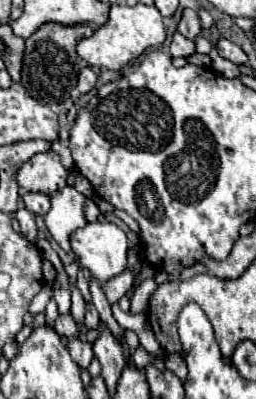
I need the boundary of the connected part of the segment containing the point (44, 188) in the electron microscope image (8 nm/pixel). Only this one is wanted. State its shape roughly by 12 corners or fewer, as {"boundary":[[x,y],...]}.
{"boundary":[[56,152],[36,154],[18,170],[26,192],[54,194],[66,186]]}

